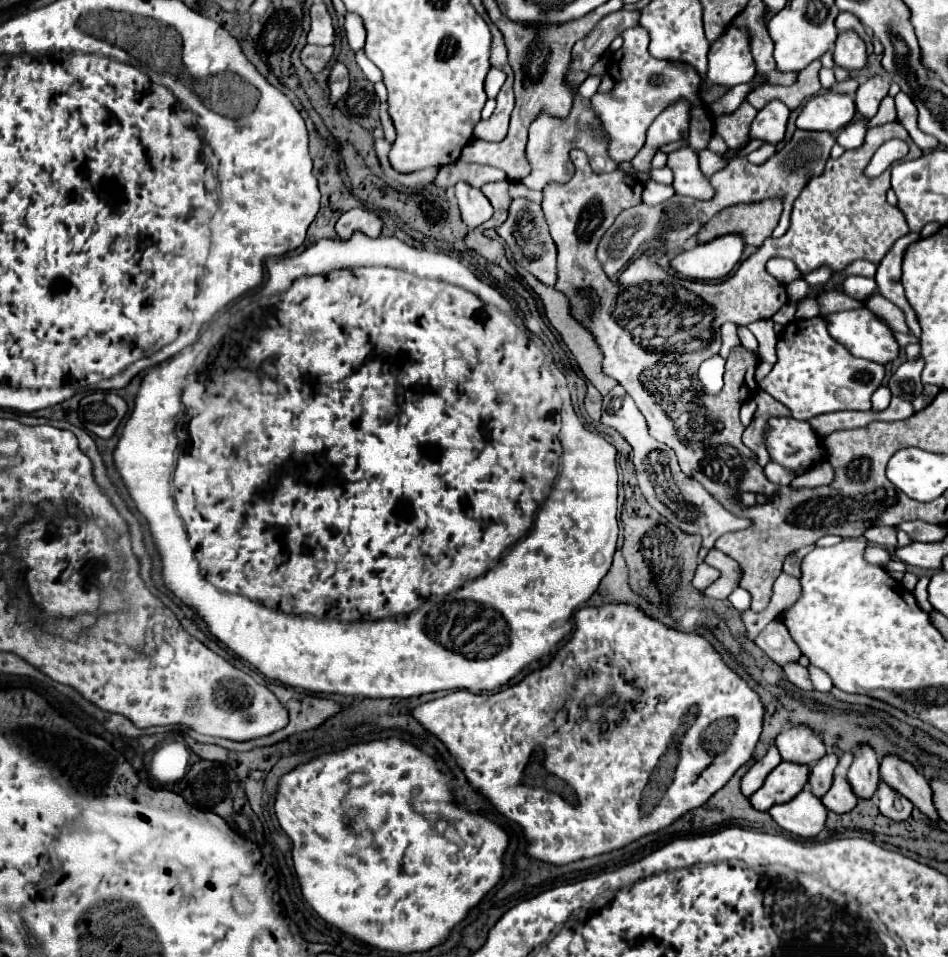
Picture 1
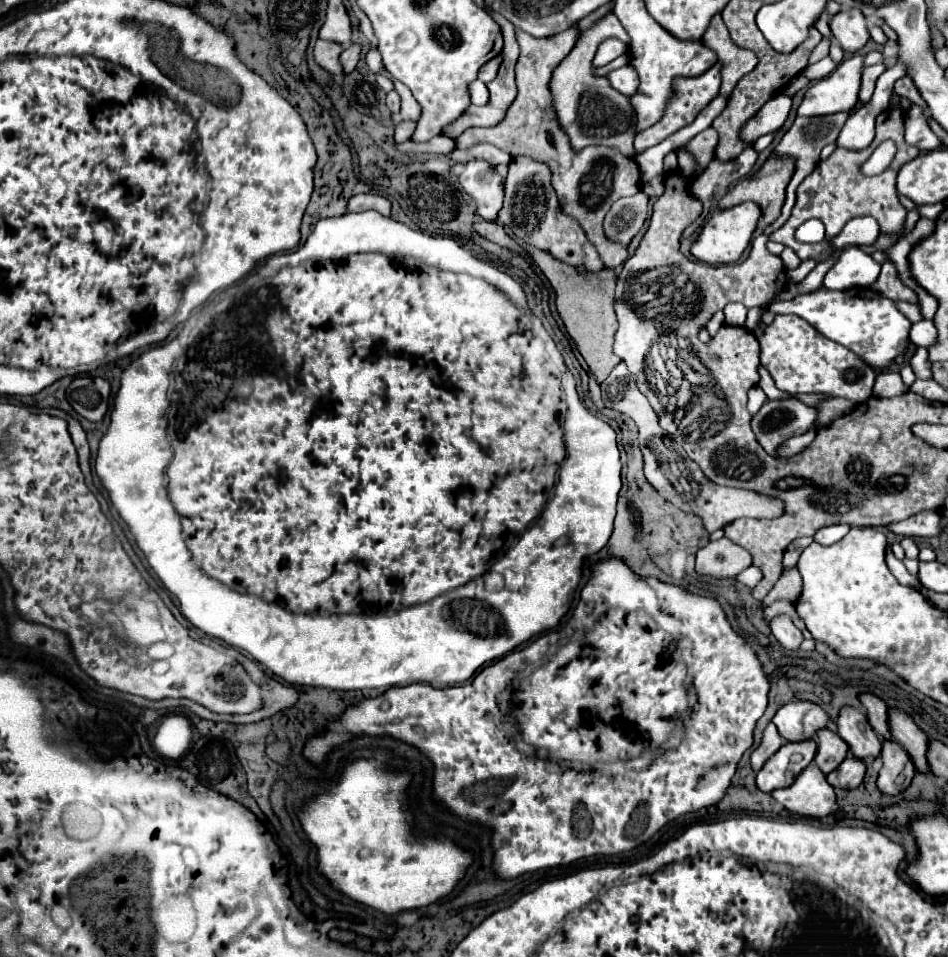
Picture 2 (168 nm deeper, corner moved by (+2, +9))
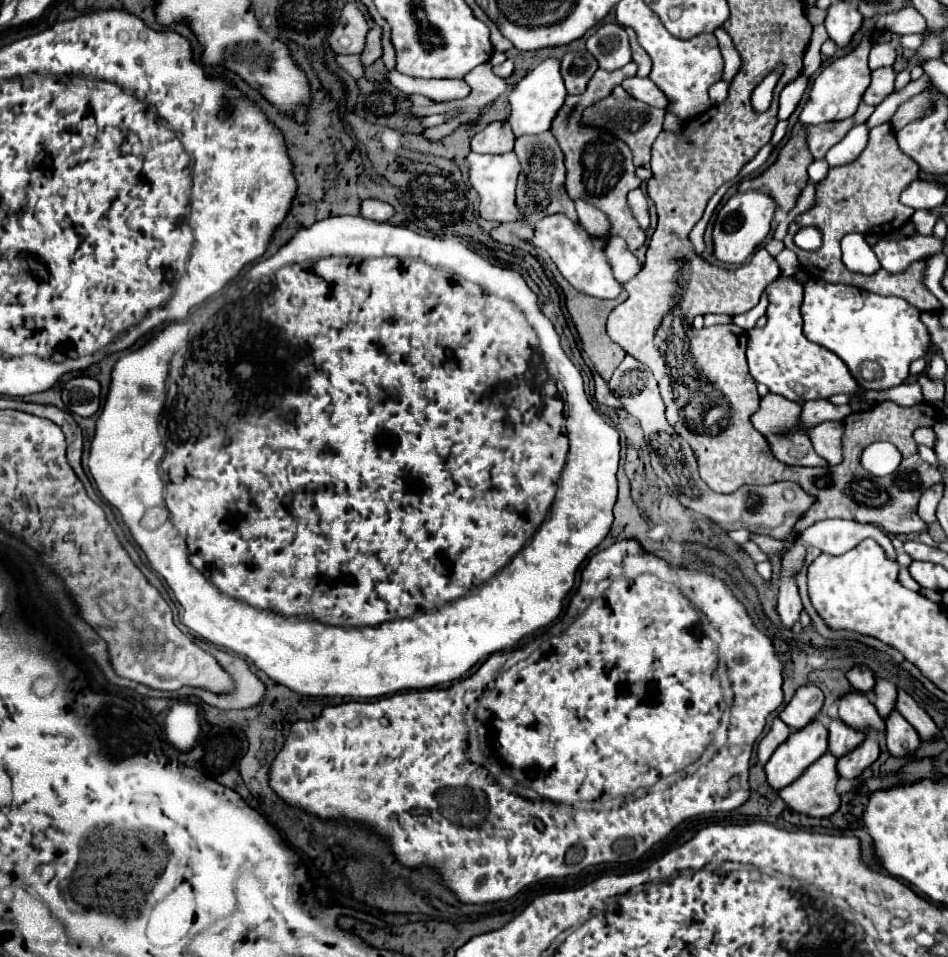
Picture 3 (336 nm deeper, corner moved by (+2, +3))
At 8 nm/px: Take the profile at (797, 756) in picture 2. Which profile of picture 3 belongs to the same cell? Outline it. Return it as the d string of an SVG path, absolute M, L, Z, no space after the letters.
M815 719L805 729L793 731L783 741L765 765L767 781L773 789L783 789L793 783L815 759L827 751L827 729Z

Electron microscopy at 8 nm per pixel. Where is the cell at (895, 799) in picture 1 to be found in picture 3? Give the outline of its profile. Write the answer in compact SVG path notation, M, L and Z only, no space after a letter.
M893 709L885 717L885 733L887 733L887 749L891 755L901 757L901 755L913 755L915 749L919 747L919 735L915 733L913 725L901 717L897 709Z

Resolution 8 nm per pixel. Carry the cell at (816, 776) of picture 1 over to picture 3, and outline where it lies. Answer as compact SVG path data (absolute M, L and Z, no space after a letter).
M831 719L829 723L829 751L835 757L853 751L865 737L867 737L865 733L859 733L849 725L843 725L839 719Z

